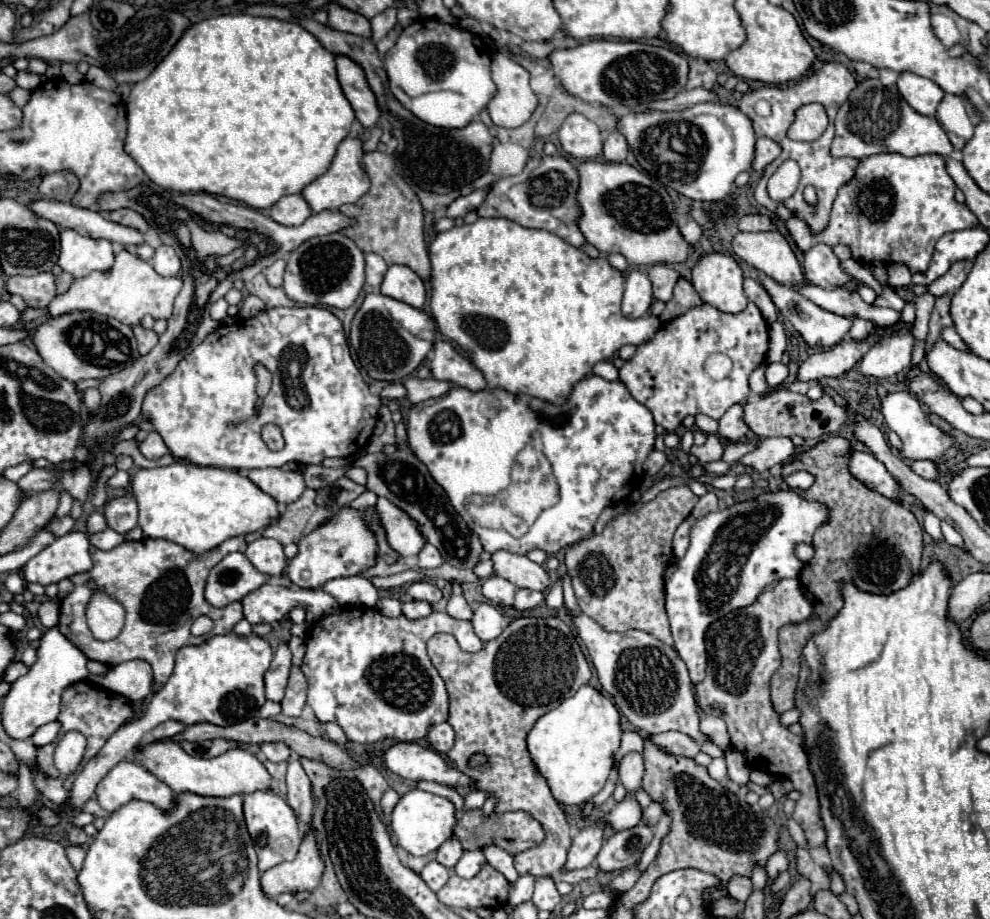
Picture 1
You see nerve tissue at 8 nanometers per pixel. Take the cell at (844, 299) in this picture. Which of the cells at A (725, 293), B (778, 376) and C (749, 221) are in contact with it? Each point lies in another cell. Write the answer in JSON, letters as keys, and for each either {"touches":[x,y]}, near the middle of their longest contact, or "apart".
{"A":"apart","B":"apart","C":"apart"}

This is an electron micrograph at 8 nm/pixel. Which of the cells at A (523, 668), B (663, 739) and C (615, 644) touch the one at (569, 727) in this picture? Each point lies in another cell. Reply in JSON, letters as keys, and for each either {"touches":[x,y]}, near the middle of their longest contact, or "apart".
{"A":{"touches":[529,751]},"B":"apart","C":{"touches":[615,705]}}

